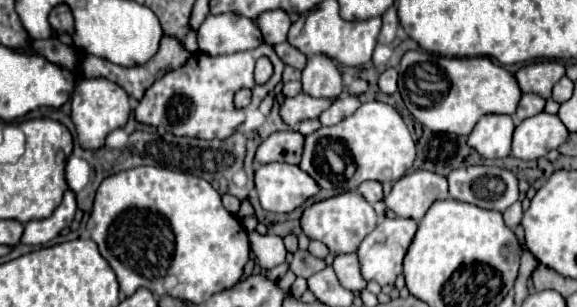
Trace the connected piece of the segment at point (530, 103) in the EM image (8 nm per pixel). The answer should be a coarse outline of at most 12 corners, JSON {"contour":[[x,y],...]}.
{"contour":[[524,94],[516,116],[520,120],[540,114],[546,100],[538,94]]}

